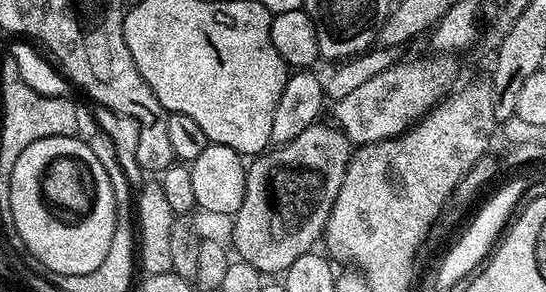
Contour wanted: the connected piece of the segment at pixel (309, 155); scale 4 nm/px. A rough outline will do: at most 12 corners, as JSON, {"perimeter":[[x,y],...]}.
{"perimeter":[[317,123],[253,156],[239,260],[283,274],[313,252],[354,145]]}

